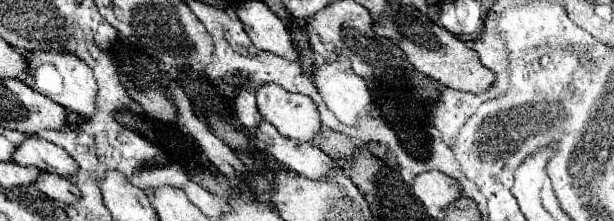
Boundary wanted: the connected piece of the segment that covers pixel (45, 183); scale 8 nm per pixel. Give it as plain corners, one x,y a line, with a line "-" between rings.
39,172
35,186
57,202
73,204
73,202
79,200
77,188
73,188
73,184
65,176
59,176
59,174
53,174
53,172

